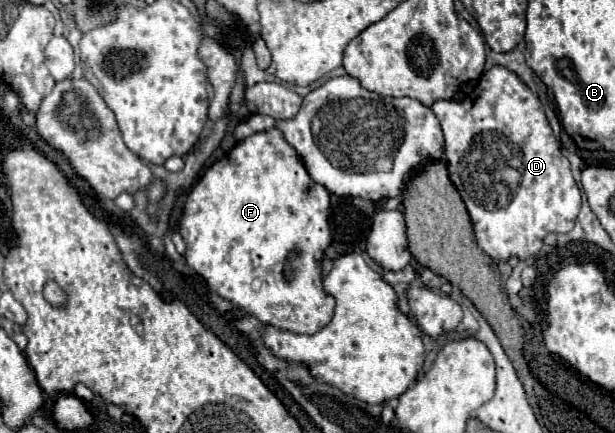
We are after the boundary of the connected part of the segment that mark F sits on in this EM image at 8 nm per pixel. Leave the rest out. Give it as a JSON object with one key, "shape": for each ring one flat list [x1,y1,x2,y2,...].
{"shape":[[270,130,270,132,258,132,258,134,252,134,248,138,244,138,242,142,238,142,234,146,234,150,224,156,222,160,218,160,212,168,208,168,204,172,204,176,194,184,192,192,188,194,186,202,184,202,184,210,182,210,182,218,180,218,180,234,186,242,186,262,188,266,200,274,210,290,214,294,218,294,220,298,236,304,238,308,242,308,244,312,256,316,260,322,268,324,268,326,274,326,278,330,288,330,288,332,296,332,296,334,314,334,314,332,320,332,334,316,334,296,330,296,326,290,324,290,324,276,322,276,322,258,324,258,324,250,330,246,332,242,332,230,330,230,330,222,328,222,328,216,330,216,330,194,324,186,316,184,310,174,306,172,302,160,298,158,298,154,294,152,294,148,290,148,286,144,286,140,282,138,282,132,278,130]]}

